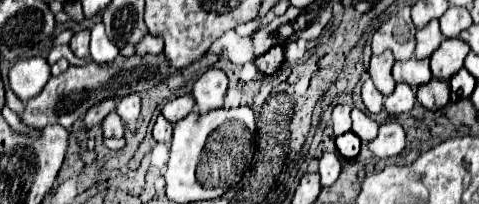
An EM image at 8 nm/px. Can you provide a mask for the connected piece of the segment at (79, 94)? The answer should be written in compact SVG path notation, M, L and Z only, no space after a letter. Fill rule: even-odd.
M118 55L110 63L88 63L88 65L70 65L66 73L52 77L40 95L30 99L26 103L24 113L20 113L22 121L26 125L34 127L46 127L46 125L62 125L66 129L72 127L72 123L82 117L92 105L108 99L108 97L124 97L130 93L142 93L150 89L152 85L160 83L166 73L172 73L172 67L168 65L164 55L146 55L146 57L122 57Z

